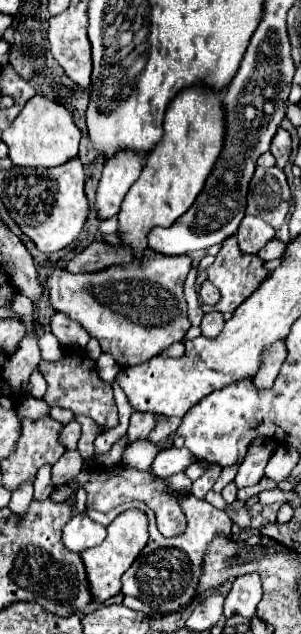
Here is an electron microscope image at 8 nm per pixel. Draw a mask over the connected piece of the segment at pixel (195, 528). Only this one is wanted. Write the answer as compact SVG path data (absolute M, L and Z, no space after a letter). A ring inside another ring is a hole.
M176 494L176 500L180 502L180 508L184 510L184 514L188 518L188 526L186 526L184 534L178 534L172 538L164 538L160 534L160 530L156 528L156 516L144 502L125 503L118 506L115 512L114 509L107 513L93 509L84 510L86 516L104 527L107 527L116 518L116 513L120 514L127 509L137 508L146 512L148 520L150 520L150 542L140 552L140 558L128 568L128 572L124 572L122 594L136 596L158 616L180 612L196 598L200 574L202 574L202 564L204 564L204 554L208 552L208 546L212 544L212 540L216 536L222 536L228 540L232 538L232 520L228 518L228 514L224 510L214 508L212 504L196 498L194 494Z

